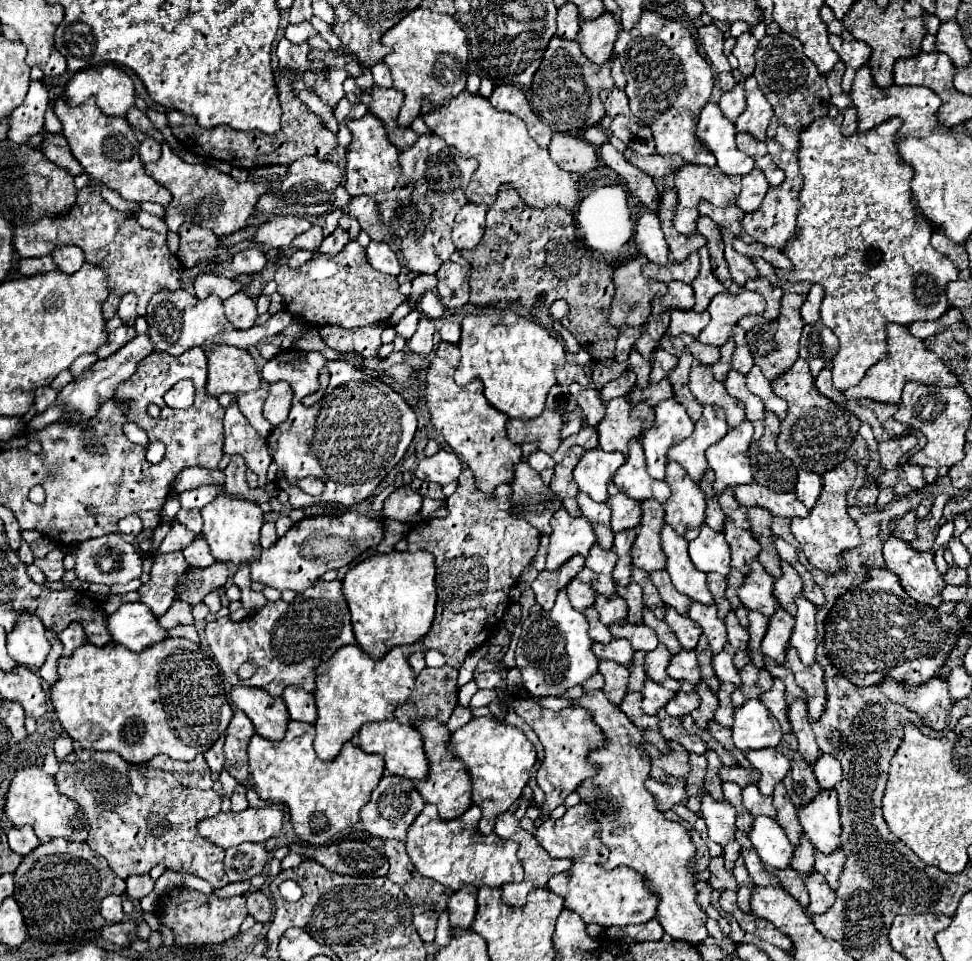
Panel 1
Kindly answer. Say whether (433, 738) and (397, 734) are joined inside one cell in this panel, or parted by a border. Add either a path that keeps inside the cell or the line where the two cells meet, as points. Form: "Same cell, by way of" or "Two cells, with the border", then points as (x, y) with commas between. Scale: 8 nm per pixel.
Two cells, with the border (413, 780), (424, 780), (427, 777), (429, 771), (428, 760), (424, 753), (423, 741), (421, 740), (421, 733), (417, 732), (415, 726)

